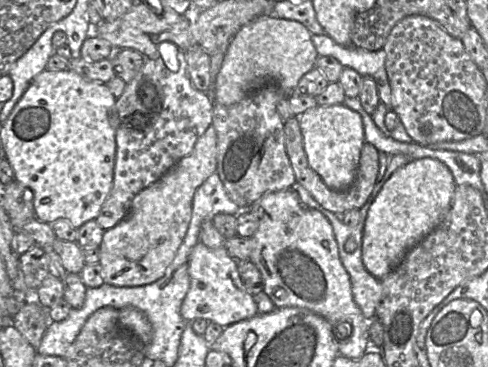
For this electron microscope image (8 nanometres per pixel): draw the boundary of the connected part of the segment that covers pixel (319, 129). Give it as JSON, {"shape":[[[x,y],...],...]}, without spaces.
{"shape":[[[343,104],[316,106],[296,116],[303,136],[309,164],[333,190],[346,190],[354,182],[365,143],[364,127],[359,113]]]}

